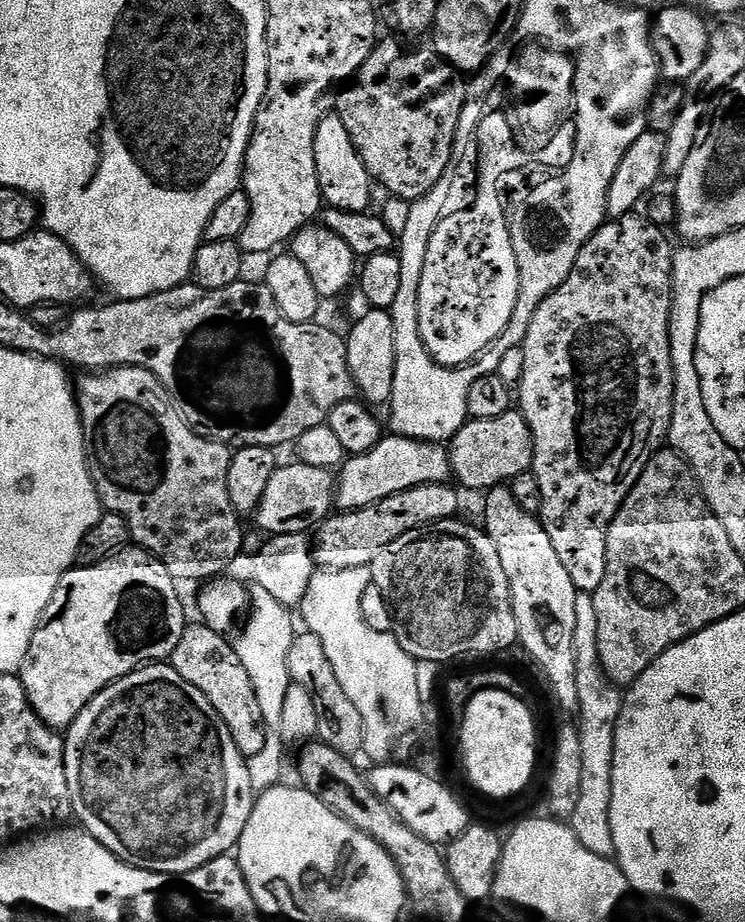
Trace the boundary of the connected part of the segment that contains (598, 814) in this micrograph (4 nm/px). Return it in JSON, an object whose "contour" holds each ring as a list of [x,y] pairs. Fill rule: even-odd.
{"contour":[[[578,592],[575,603],[574,674],[578,682],[578,727],[582,742],[582,787],[578,806],[570,818],[570,826],[593,854],[615,857],[614,833],[610,830],[610,798],[614,786],[614,734],[624,705],[621,689],[602,670],[598,658],[598,614],[594,614],[594,598],[590,592]]]}

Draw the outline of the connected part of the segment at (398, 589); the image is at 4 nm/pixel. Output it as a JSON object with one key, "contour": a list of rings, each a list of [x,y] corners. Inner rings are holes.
{"contour":[[[453,518],[451,520],[439,520],[437,524],[427,524],[418,530],[410,530],[410,534],[402,534],[402,538],[390,542],[390,546],[386,546],[386,550],[382,550],[382,554],[378,554],[378,558],[374,558],[370,567],[373,584],[378,586],[378,590],[382,590],[382,598],[386,598],[386,602],[390,606],[390,614],[392,615],[391,633],[402,646],[402,650],[406,650],[406,654],[410,654],[417,662],[429,660],[432,664],[444,664],[447,660],[454,659],[455,656],[468,656],[471,652],[476,656],[488,656],[491,652],[504,652],[511,644],[515,645],[519,641],[510,582],[502,568],[497,547],[494,546],[494,542],[491,541],[483,527],[475,528],[472,524],[463,524],[460,518]]]}

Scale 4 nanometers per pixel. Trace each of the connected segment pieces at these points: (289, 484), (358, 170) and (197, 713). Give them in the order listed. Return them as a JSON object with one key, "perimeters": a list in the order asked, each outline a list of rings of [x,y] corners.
{"perimeters":[[[[291,462],[277,467],[274,478],[262,494],[262,502],[254,513],[254,521],[269,537],[282,534],[308,534],[328,519],[334,508],[337,477],[329,469],[318,466],[306,466]]],[[[334,114],[326,115],[322,122],[318,122],[318,130],[314,134],[314,166],[318,170],[320,199],[327,207],[337,208],[340,212],[369,211],[373,178],[366,170],[358,150],[354,150],[354,142],[350,142],[350,134],[342,118]]],[[[168,662],[145,664],[143,668],[131,672],[129,676],[123,676],[121,680],[99,692],[66,729],[64,765],[75,819],[84,831],[89,832],[102,846],[106,846],[106,850],[135,868],[145,868],[162,874],[186,874],[190,870],[198,870],[211,860],[227,857],[239,845],[242,830],[246,830],[246,822],[250,822],[254,791],[251,788],[248,760],[238,750],[238,746],[234,746],[234,738],[226,722],[222,722],[222,718],[218,718],[218,710],[214,710],[214,706],[206,702],[206,694],[202,694],[198,686],[190,686],[190,682],[186,682],[186,678],[182,678],[182,674],[178,674],[178,670],[174,670]]]]}

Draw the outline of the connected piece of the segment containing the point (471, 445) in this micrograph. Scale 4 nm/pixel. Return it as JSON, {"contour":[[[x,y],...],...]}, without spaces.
{"contour":[[[509,410],[498,418],[469,419],[468,423],[462,426],[462,430],[458,430],[458,434],[452,437],[448,448],[448,457],[452,463],[455,483],[461,489],[469,488],[472,492],[487,493],[489,489],[507,485],[514,478],[518,478],[518,474],[531,469],[534,458],[534,442],[530,434],[530,426],[519,410]]]}

